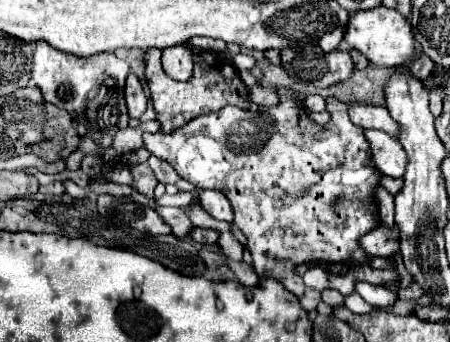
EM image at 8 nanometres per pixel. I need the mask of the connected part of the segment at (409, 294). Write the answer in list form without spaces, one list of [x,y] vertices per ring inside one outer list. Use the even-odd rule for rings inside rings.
[[[410,284],[410,286],[406,286],[406,288],[402,288],[400,286],[400,290],[398,290],[398,296],[402,298],[402,300],[418,300],[418,298],[422,298],[424,296],[424,292],[422,292],[422,288],[418,288],[418,284]]]

